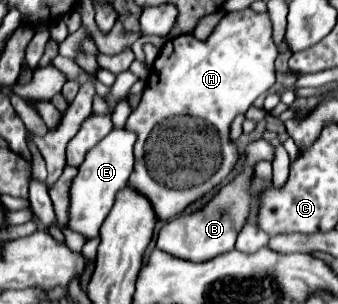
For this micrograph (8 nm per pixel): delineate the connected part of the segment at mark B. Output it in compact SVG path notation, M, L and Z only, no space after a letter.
M256 140L248 146L246 150L246 164L244 164L244 174L238 176L234 182L228 186L220 188L220 192L196 214L190 216L180 216L176 220L170 220L168 224L162 226L158 234L158 248L190 262L206 262L212 260L220 254L226 254L234 248L236 236L242 230L248 210L250 210L250 194L248 194L248 178L254 170L254 164L260 160L272 160L274 158L274 148L266 140Z

